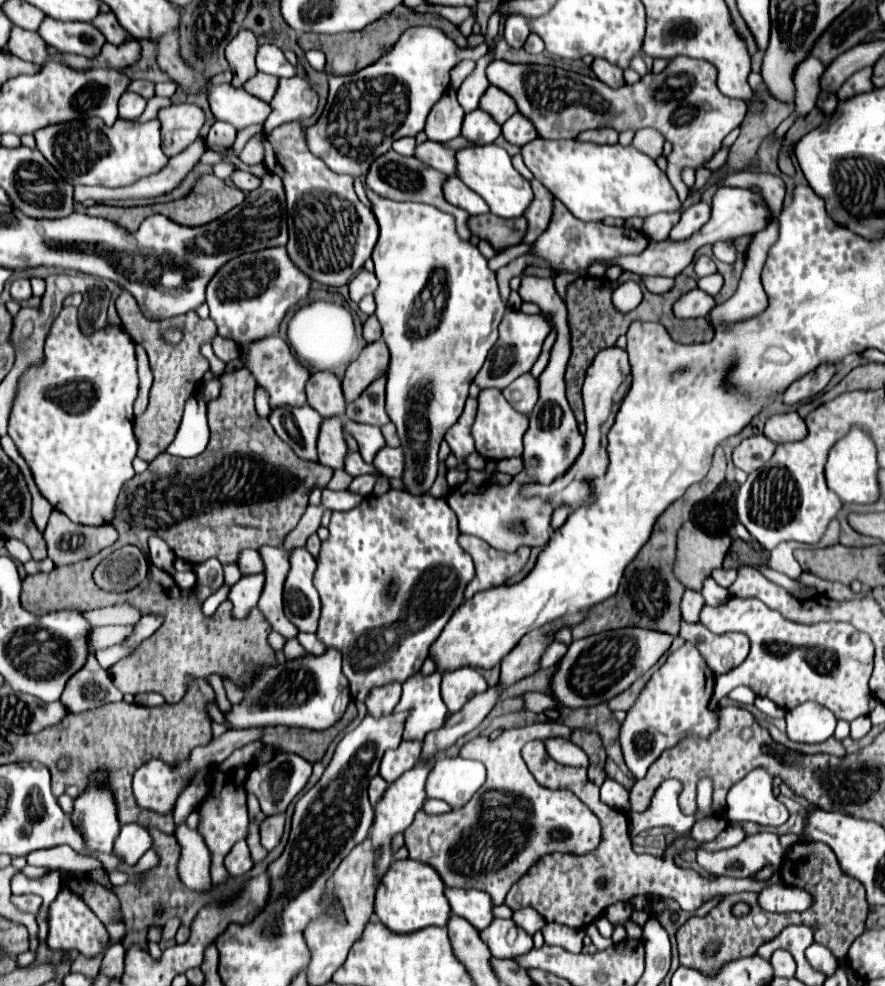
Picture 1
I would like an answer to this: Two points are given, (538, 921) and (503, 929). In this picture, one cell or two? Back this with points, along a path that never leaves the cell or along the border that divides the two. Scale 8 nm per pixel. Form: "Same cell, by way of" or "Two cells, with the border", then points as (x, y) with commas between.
Two cells, with the border (513, 919), (518, 926), (524, 928), (524, 930), (526, 930), (528, 934), (533, 936)

